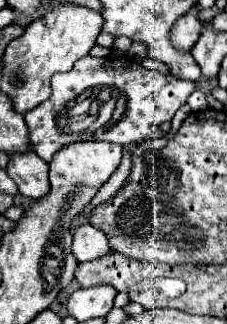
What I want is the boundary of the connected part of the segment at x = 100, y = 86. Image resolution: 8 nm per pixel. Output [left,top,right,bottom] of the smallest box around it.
[24,56,194,162]

